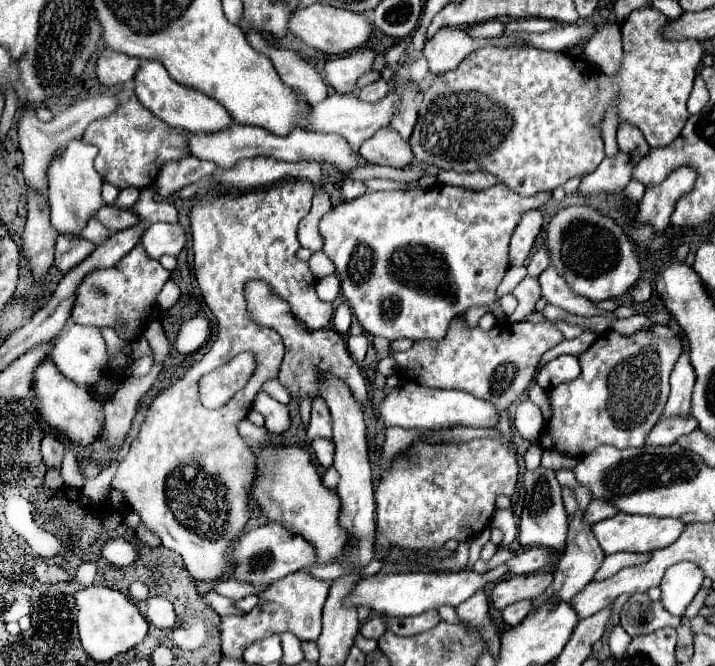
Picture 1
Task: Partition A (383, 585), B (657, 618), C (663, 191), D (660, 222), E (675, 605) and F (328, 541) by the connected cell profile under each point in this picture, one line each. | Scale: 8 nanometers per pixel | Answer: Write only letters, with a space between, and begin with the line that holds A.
A
B
C D
E
F

